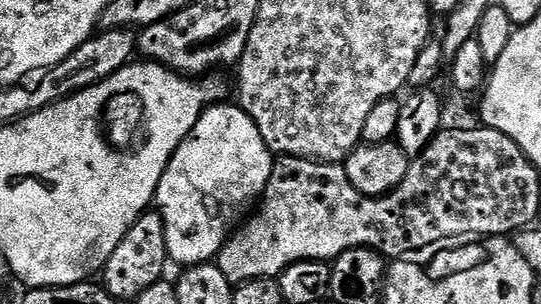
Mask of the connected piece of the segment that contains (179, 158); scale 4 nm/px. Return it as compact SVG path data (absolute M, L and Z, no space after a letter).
M220 102L206 108L201 118L197 118L193 130L189 130L181 146L177 146L177 150L172 154L165 174L161 174L161 182L155 191L154 203L165 226L168 257L174 263L176 260L177 263L183 264L182 266L214 261L236 227L235 219L247 207L250 209L267 189L272 163L272 150L265 142L265 138L261 138L261 130L257 130L253 118L249 118L246 110L231 102Z

